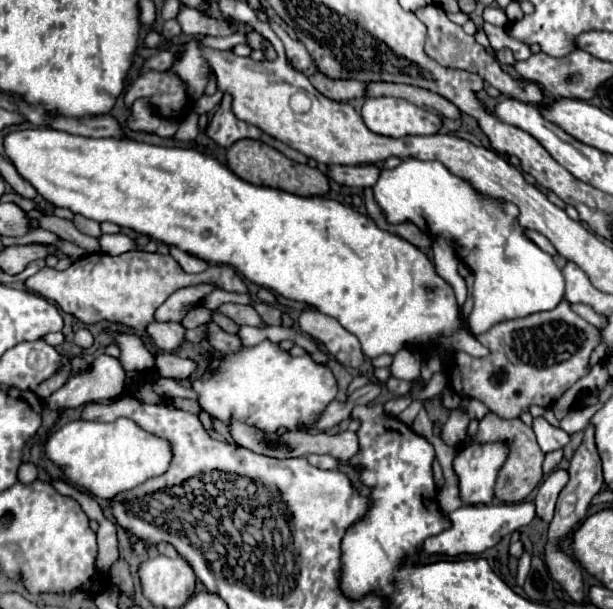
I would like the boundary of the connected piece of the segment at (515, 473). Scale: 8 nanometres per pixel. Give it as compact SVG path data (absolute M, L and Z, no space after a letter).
M488 412L480 424L478 424L478 434L476 434L478 442L492 442L492 440L508 440L512 444L512 450L508 454L506 464L502 466L498 480L496 480L496 498L504 504L516 504L522 502L542 480L542 462L544 462L544 452L540 450L538 442L536 442L536 434L530 426L526 426L520 418L514 420L504 420L500 416L496 416L494 412Z

